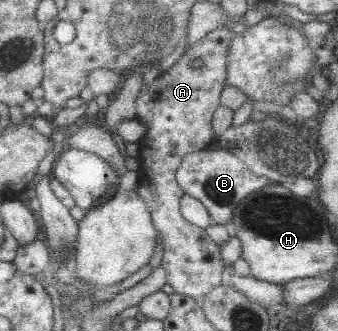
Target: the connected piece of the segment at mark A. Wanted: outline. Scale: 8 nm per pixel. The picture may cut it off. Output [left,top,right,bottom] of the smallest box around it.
[136,28,235,303]

